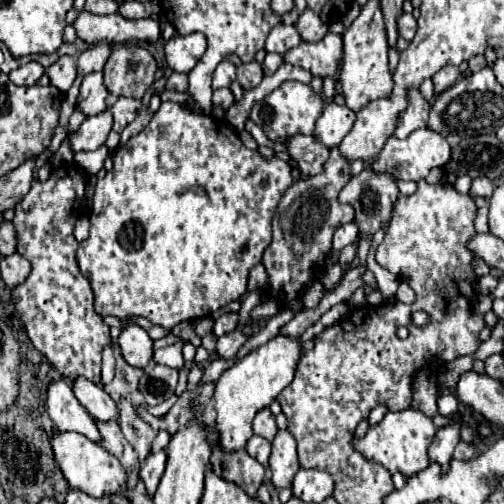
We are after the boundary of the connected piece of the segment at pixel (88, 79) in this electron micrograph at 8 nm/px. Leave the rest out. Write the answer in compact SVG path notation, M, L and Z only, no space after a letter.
M90 72L84 76L82 86L80 86L78 108L86 116L100 114L102 110L106 110L106 96L108 96L108 90L104 86L102 72Z

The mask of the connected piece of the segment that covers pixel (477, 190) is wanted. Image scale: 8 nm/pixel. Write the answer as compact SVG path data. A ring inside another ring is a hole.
M478 176L474 182L472 182L472 188L470 188L470 196L482 196L482 198L490 198L492 196L492 190L494 190L494 184L490 182L490 178L486 176Z

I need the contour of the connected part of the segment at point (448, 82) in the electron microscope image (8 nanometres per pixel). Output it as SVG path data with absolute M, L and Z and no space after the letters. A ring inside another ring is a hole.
M444 66L440 72L436 72L436 76L432 78L434 80L434 92L440 94L444 90L448 90L456 80L458 80L460 72L456 66Z

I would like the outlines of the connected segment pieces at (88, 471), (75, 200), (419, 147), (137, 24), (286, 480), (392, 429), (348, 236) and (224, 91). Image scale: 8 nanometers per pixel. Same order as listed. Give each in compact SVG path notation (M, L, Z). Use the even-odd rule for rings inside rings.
M58 432L52 440L52 448L54 448L56 462L72 488L82 490L94 498L112 496L112 494L120 494L120 496L126 494L126 470L116 460L116 456L106 452L102 446L92 444L88 438L76 434L76 432L66 432L66 434Z
M58 168L50 174L48 182L32 182L32 190L14 210L18 252L32 262L32 272L12 290L12 300L34 348L38 348L64 378L76 380L84 376L98 384L102 348L110 342L110 328L102 322L102 316L96 314L90 282L80 274L76 262L78 242L72 230L82 198L84 176L78 168Z
M420 128L416 132L412 132L412 136L408 136L404 140L390 138L386 142L386 146L382 148L382 152L378 154L376 162L372 164L372 168L376 172L390 172L396 180L414 180L414 182L418 182L420 178L426 178L432 168L444 166L448 160L450 160L448 140L428 128Z
M86 10L74 22L74 30L80 40L88 44L110 42L110 44L124 44L124 42L158 42L160 40L160 26L156 20L124 20L120 14L112 16L96 16Z
M280 430L272 440L272 454L270 454L270 470L272 470L272 484L280 488L290 488L296 472L300 470L296 440L288 430Z
M408 408L402 412L388 412L378 426L368 428L364 438L354 438L354 448L362 452L368 460L382 464L390 472L402 472L404 476L412 476L430 466L428 446L432 444L436 430L438 428L434 426L432 418L424 416L420 410Z
M354 222L350 224L342 224L336 232L334 232L334 240L332 240L332 250L342 250L348 244L356 244L358 240L358 226Z
M218 88L218 90L214 90L214 96L212 96L212 104L216 104L216 106L220 106L220 108L228 110L232 102L234 102L234 96L232 96L230 88Z

